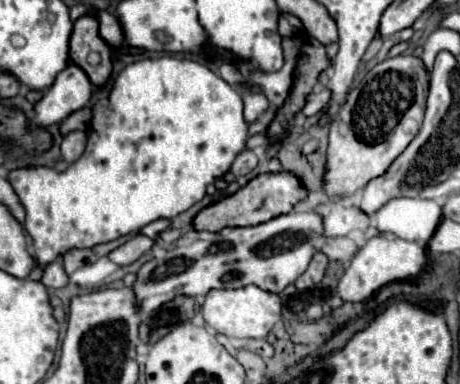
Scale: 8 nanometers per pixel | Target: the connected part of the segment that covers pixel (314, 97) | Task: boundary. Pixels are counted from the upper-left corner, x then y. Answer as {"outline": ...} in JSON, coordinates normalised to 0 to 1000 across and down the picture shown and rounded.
{"outline":[[[713,229],[674,240],[674,245],[665,250],[665,271],[661,271],[661,281],[657,281],[652,292],[657,292],[661,302],[683,302],[683,297],[700,292],[713,266],[717,266],[717,234],[713,234]]]}

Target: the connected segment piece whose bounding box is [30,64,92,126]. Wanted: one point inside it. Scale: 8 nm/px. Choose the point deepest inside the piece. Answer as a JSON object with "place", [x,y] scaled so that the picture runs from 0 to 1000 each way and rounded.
{"place":[154,234]}

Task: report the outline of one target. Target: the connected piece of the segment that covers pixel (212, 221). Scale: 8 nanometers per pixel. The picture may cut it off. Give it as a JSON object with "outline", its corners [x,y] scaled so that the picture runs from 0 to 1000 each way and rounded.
{"outline":[[[604,448],[604,453],[565,453],[552,469],[543,469],[530,490],[522,490],[513,505],[448,536],[426,557],[417,573],[422,599],[439,604],[478,604],[483,594],[513,594],[513,589],[557,589],[570,578],[583,578],[600,563],[635,552],[635,536],[665,516],[665,490],[657,490],[657,474],[630,453],[630,448]]]}

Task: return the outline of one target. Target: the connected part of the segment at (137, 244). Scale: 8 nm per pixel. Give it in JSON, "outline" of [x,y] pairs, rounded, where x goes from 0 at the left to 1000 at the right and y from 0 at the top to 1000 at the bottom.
{"outline":[[[300,609],[300,615],[291,615],[291,620],[283,620],[274,635],[257,641],[252,651],[243,651],[243,656],[235,661],[235,672],[239,672],[248,688],[257,688],[257,693],[278,693],[278,688],[296,682],[317,651],[326,651],[330,635],[335,635],[330,620]]]}

